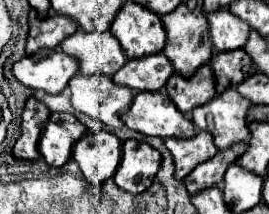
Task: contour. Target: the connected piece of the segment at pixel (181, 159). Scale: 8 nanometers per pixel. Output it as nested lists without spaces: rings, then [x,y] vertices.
[[[199,131],[191,139],[165,139],[167,149],[175,159],[175,177],[183,179],[197,167],[199,163],[211,159],[217,153],[213,143],[213,135],[207,131]]]

